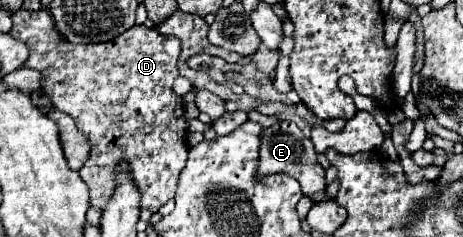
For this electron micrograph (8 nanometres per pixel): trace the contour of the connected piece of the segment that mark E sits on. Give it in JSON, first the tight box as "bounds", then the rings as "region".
{"bounds":[257,121,333,203],"region":[[[281,121],[281,125],[273,125],[273,127],[265,129],[265,133],[263,133],[257,177],[265,177],[271,173],[287,173],[287,175],[295,177],[303,187],[303,195],[307,195],[315,203],[333,199],[333,197],[327,197],[325,169],[317,161],[317,153],[313,149],[311,139],[293,121]]]}

